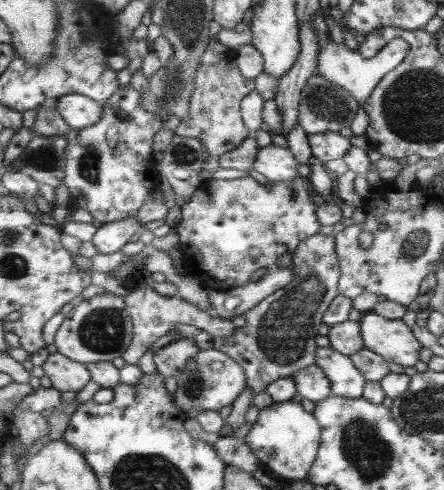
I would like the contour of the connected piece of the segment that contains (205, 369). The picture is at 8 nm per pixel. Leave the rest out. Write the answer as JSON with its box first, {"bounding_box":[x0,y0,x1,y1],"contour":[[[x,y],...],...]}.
{"bounding_box":[175,349,247,412],"contour":[[[202,349],[200,354],[190,362],[190,368],[176,376],[178,389],[175,400],[185,412],[192,408],[220,411],[226,406],[234,406],[236,400],[247,387],[247,376],[243,367],[227,352],[217,349]]]}

